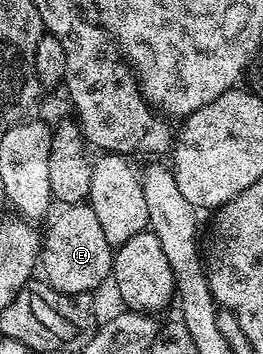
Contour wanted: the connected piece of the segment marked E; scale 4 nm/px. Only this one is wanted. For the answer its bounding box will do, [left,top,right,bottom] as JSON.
[40,203,114,295]

